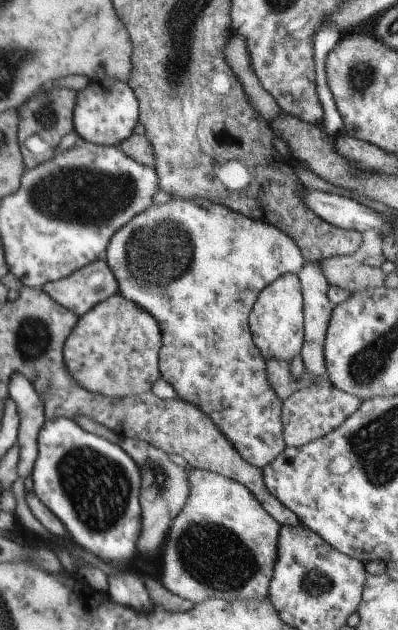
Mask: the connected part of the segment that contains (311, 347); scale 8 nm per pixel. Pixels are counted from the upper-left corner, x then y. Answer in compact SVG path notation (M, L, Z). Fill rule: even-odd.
M304 259L303 268L295 274L300 280L300 291L303 292L304 304L304 345L301 346L301 360L303 367L311 376L320 378L325 374L325 364L323 362L323 344L324 338L327 335L328 319L331 317L332 308L334 305L328 298L329 285L324 274L321 274L321 268L317 261L309 262Z

